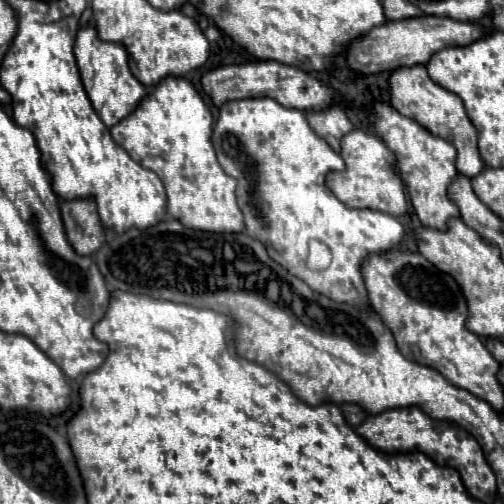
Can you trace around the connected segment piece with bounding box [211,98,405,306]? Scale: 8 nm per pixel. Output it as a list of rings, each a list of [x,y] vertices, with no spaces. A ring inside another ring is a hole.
[[[247,98],[225,102],[219,110],[219,118],[213,128],[213,148],[217,152],[217,160],[221,168],[237,180],[237,204],[245,214],[245,230],[251,238],[259,240],[269,256],[287,268],[293,276],[299,276],[311,290],[321,292],[337,302],[347,302],[353,306],[365,306],[367,290],[363,286],[361,276],[361,260],[369,254],[387,252],[397,248],[405,230],[403,226],[385,212],[375,212],[369,208],[347,208],[327,186],[325,174],[329,170],[345,170],[345,162],[331,146],[319,138],[305,114],[295,108],[285,108],[271,98]],[[309,240],[321,240],[331,250],[331,266],[321,272],[311,272],[305,266],[307,260],[307,244]]]

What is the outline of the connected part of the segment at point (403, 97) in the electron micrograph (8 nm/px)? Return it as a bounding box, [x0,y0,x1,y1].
[389,64,483,178]

